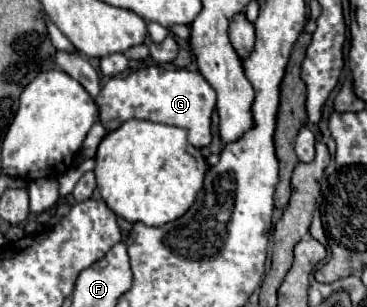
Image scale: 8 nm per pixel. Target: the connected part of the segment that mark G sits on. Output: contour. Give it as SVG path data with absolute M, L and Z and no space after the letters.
M149 65L129 75L111 77L97 95L97 107L107 133L119 129L129 119L145 119L185 129L189 145L197 149L211 143L211 113L215 109L215 95L213 87L203 79L199 71Z

